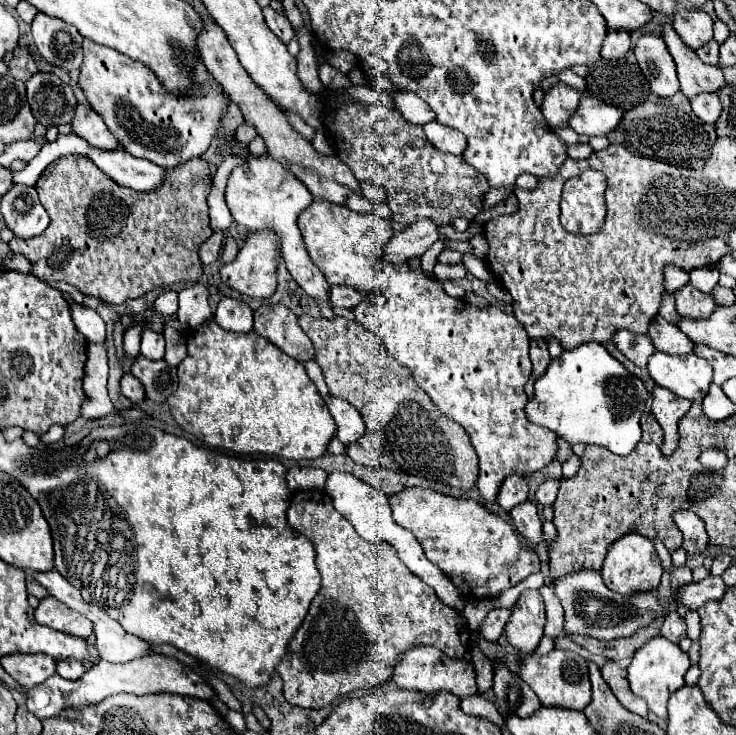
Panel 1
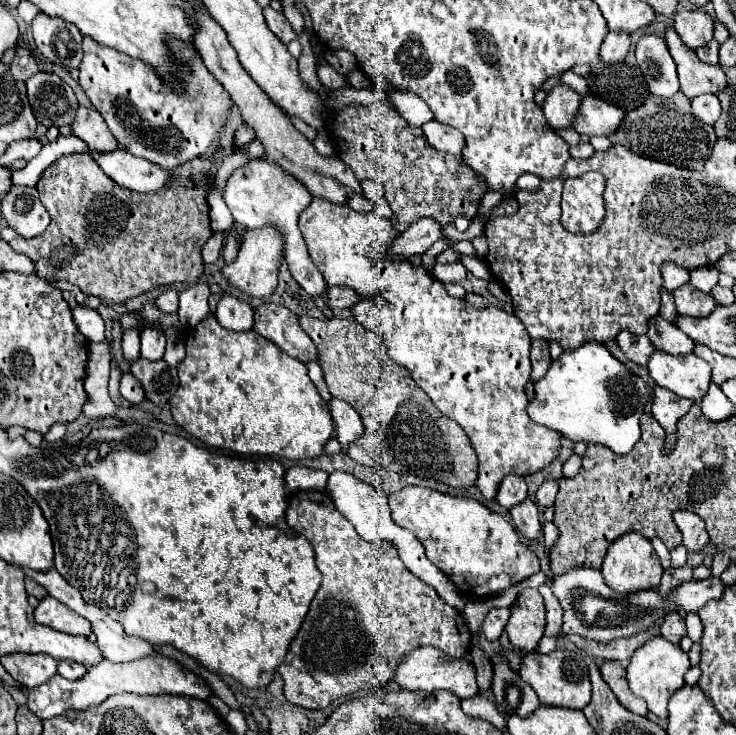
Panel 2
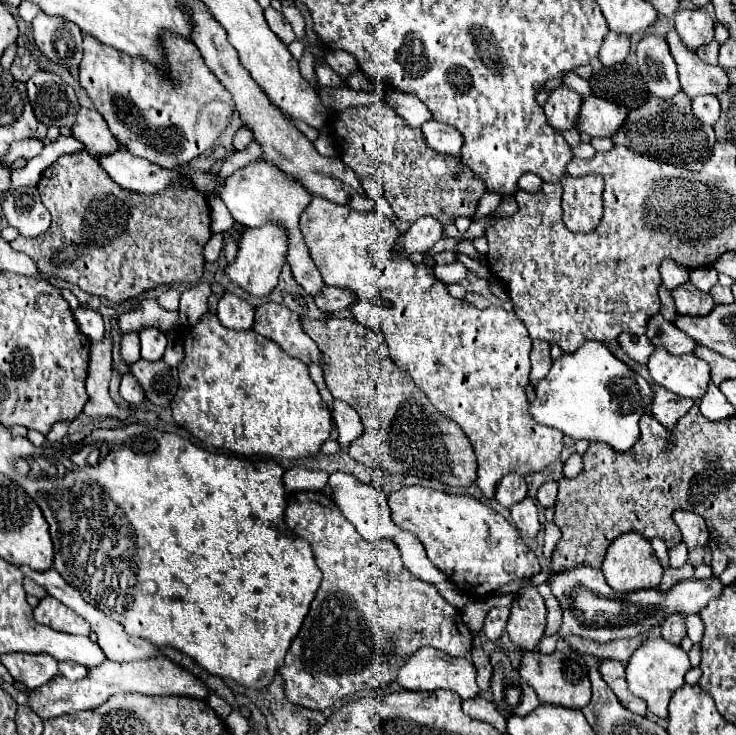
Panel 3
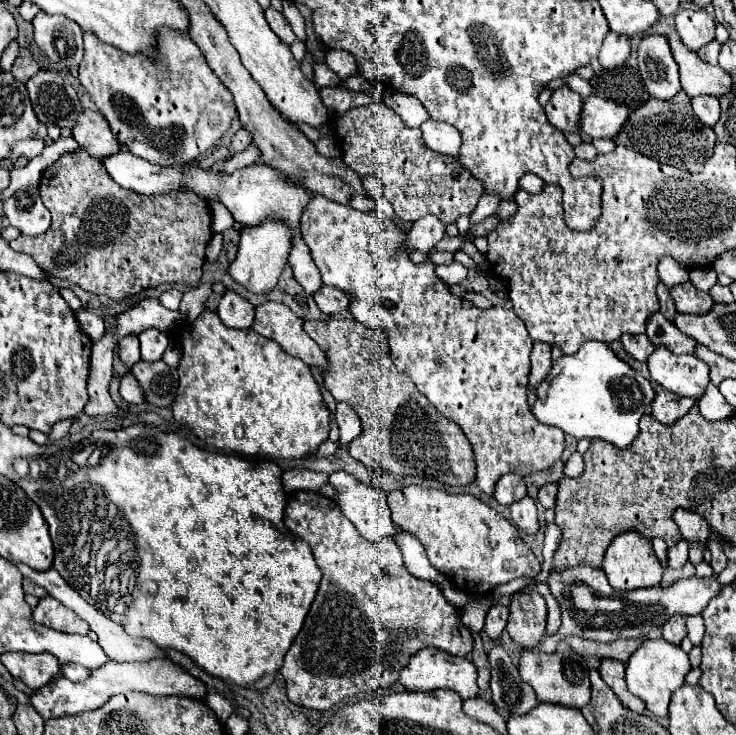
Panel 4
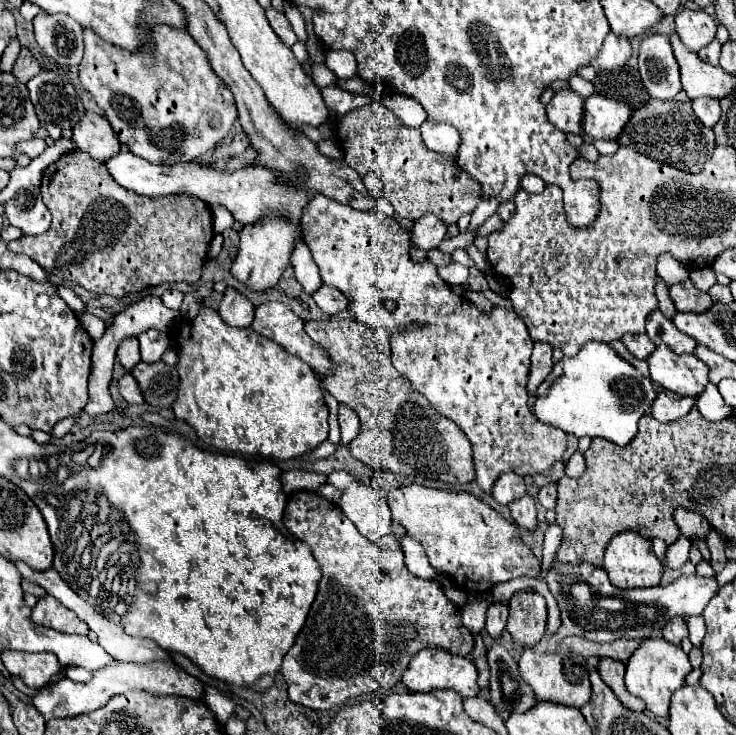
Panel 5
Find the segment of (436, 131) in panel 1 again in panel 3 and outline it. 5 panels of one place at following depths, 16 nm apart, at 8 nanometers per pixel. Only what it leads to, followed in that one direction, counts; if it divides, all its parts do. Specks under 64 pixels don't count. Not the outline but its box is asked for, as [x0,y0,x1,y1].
[422,120,462,156]

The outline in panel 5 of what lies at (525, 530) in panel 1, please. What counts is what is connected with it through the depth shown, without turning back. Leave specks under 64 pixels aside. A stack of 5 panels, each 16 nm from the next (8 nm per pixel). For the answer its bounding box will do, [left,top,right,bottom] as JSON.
[508,494,536,530]

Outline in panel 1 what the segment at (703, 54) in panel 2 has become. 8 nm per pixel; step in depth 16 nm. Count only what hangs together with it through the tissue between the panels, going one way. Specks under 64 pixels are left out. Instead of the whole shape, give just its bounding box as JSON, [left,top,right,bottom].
[696,40,720,64]

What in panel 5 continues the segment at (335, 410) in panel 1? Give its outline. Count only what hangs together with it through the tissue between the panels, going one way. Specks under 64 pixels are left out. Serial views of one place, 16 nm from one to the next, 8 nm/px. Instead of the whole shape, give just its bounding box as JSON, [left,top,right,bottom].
[338,406,360,444]

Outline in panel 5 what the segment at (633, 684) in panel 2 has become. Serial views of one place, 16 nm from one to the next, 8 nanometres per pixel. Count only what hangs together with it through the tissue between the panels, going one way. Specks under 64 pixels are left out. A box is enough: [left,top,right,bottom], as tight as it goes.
[624,638,692,718]

